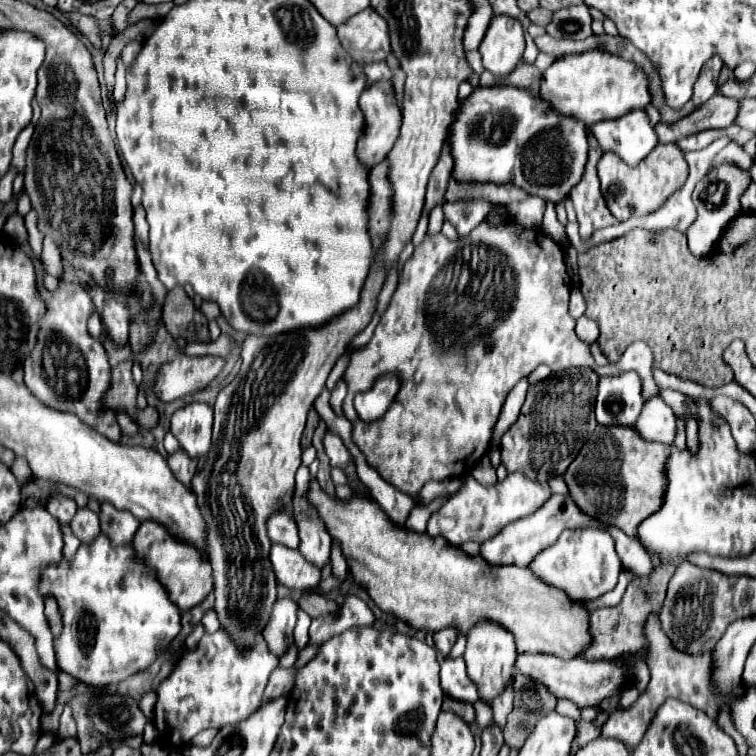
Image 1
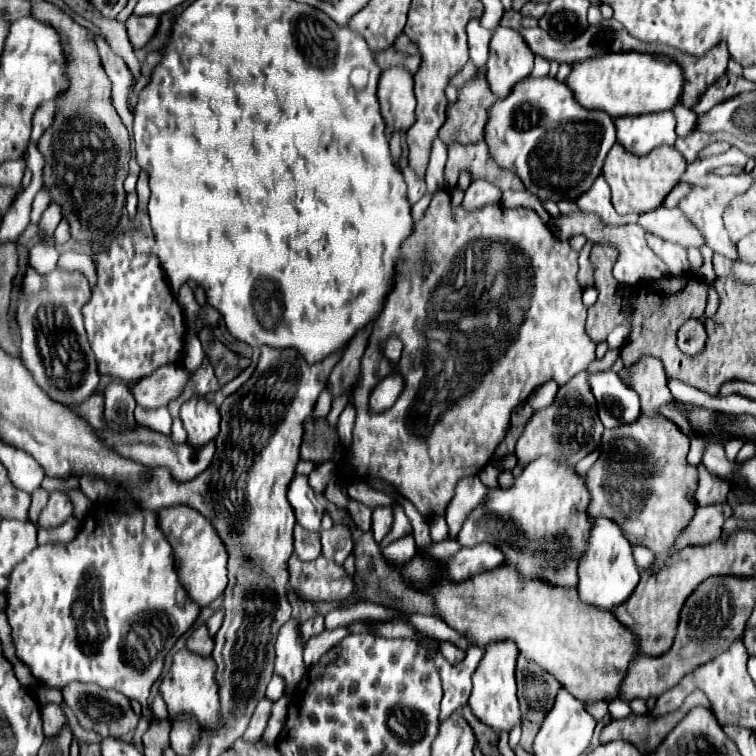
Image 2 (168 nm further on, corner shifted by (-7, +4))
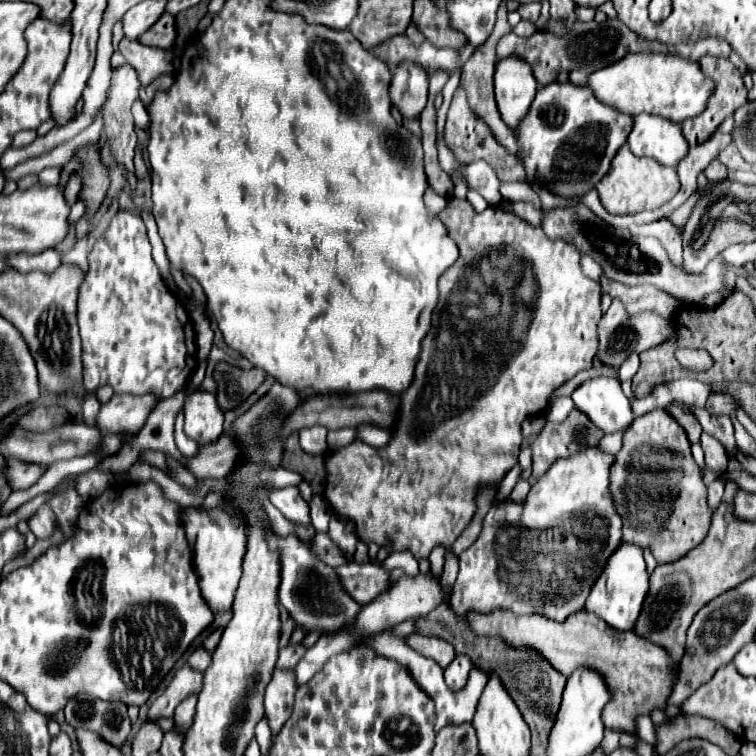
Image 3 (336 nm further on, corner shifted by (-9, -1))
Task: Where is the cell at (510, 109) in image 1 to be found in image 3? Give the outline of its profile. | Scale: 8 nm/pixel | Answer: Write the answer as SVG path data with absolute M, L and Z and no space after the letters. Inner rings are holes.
M554 81L538 89L528 115L518 123L514 135L530 185L540 185L554 195L572 199L592 191L608 173L616 151L626 143L630 127L632 117L598 103L590 87Z

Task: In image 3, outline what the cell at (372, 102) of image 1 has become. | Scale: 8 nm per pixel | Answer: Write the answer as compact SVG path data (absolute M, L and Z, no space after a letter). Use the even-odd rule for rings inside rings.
M402 61L388 87L390 103L404 119L418 119L428 99L428 73L412 61Z

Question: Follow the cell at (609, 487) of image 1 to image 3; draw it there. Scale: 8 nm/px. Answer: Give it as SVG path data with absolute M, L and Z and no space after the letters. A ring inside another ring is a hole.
M656 409L656 411L650 411L650 413L646 413L646 415L642 415L642 417L636 417L634 419L634 423L632 423L632 427L630 429L626 429L626 433L624 433L624 443L622 443L622 449L620 449L620 453L616 455L616 459L614 459L614 463L612 463L612 467L610 467L610 495L612 495L612 499L614 499L614 509L618 511L618 515L622 517L622 539L624 541L628 541L628 543L634 543L634 545L640 545L640 547L648 547L650 551L652 551L652 555L660 561L660 563L672 563L672 561L678 561L682 555L686 555L690 549L694 549L698 543L702 543L702 539L706 537L706 531L708 531L708 527L710 527L710 517L712 517L712 509L706 505L706 485L704 485L704 481L702 481L702 473L700 473L700 469L698 469L698 465L694 463L694 459L692 459L692 453L690 453L690 443L686 443L686 461L684 459L666 459L666 455L662 455L662 451L666 453L666 449L662 449L664 445L680 445L680 441L678 439L686 439L686 433L684 433L684 429L664 411L664 409Z

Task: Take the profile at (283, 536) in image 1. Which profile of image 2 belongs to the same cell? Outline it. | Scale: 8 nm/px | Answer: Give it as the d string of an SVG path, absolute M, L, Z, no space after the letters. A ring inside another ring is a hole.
M296 524L294 528L294 554L304 560L316 560L320 556L322 548L320 548L320 534L312 534L310 530L304 530L300 524Z

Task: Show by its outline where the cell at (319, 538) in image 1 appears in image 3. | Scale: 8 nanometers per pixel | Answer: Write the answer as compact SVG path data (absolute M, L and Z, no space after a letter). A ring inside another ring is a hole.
M282 487L282 489L274 489L270 495L270 503L282 511L282 515L292 521L298 523L302 527L310 527L310 507L304 501L304 497L300 495L298 487Z

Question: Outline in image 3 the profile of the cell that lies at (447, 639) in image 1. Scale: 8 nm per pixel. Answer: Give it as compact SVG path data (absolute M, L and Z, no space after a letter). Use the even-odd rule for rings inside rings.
M456 655L456 659L444 669L444 679L446 685L452 687L454 691L460 689L466 683L466 675L472 669L472 661L468 655Z

